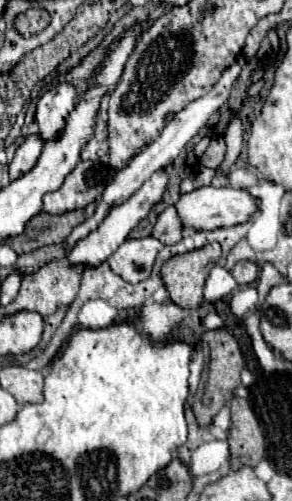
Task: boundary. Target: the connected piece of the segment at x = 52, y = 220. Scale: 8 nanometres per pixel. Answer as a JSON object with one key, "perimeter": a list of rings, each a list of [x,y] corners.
{"perimeter":[[[89,205],[85,209],[77,209],[65,215],[51,215],[51,213],[39,213],[35,215],[27,227],[25,233],[19,237],[23,253],[31,253],[35,249],[41,249],[45,245],[61,243],[67,239],[71,229],[79,223],[83,223],[87,217],[91,217],[95,211],[95,205]]]}

